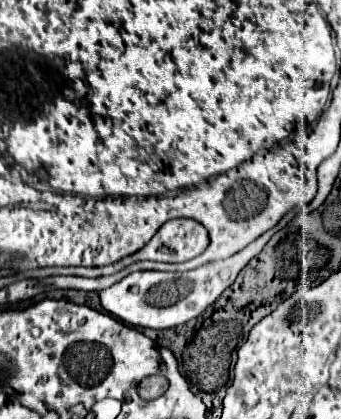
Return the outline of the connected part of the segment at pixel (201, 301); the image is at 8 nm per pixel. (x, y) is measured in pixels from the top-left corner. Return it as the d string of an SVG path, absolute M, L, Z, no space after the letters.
M284 218L276 228L258 236L254 242L250 242L246 248L242 248L234 256L208 262L190 272L132 272L122 282L100 292L102 306L110 314L118 316L122 322L126 322L130 326L138 326L138 328L164 330L164 328L174 328L174 326L186 324L188 320L198 318L210 304L216 302L216 298L230 284L234 284L238 272L264 248L264 244L270 240L270 236L276 230L280 230L286 222L288 222L288 218Z

